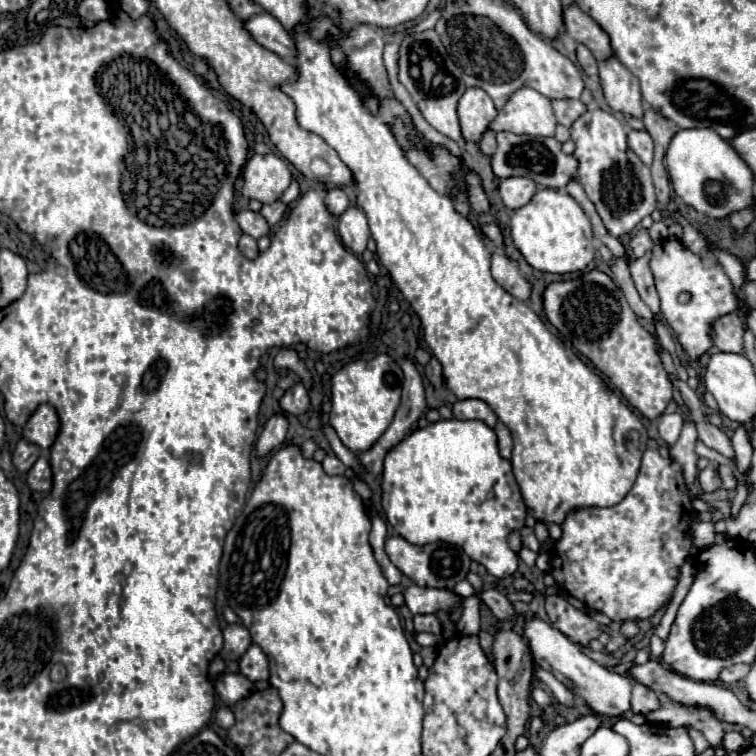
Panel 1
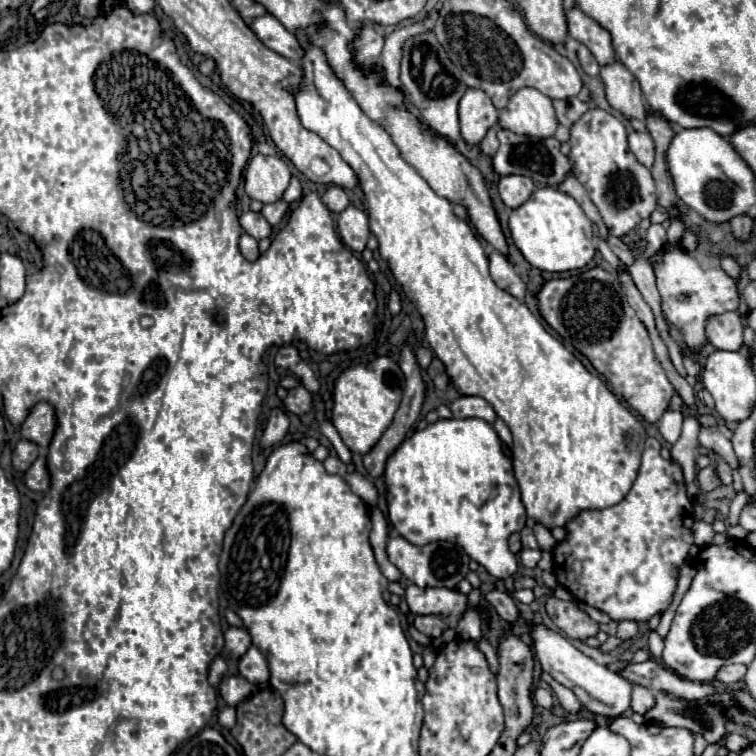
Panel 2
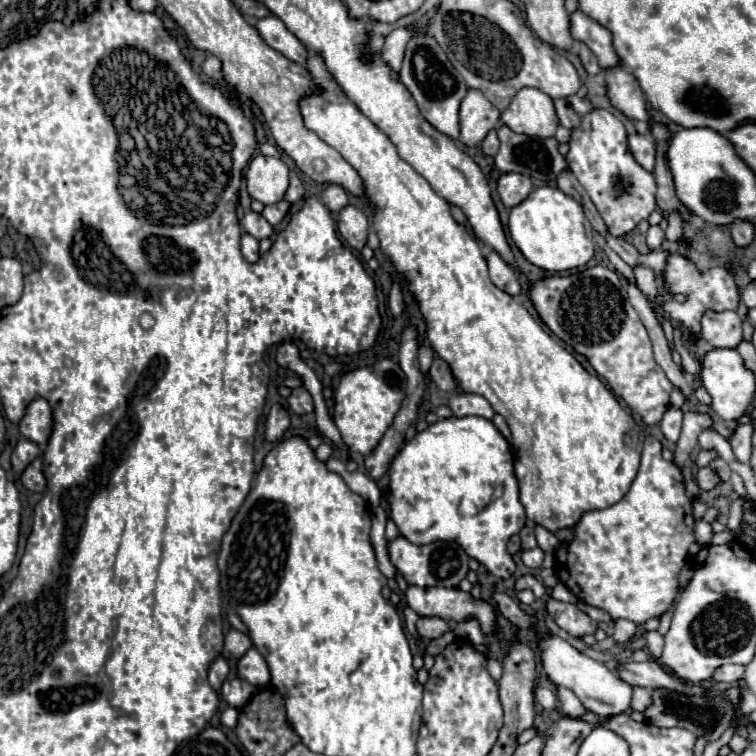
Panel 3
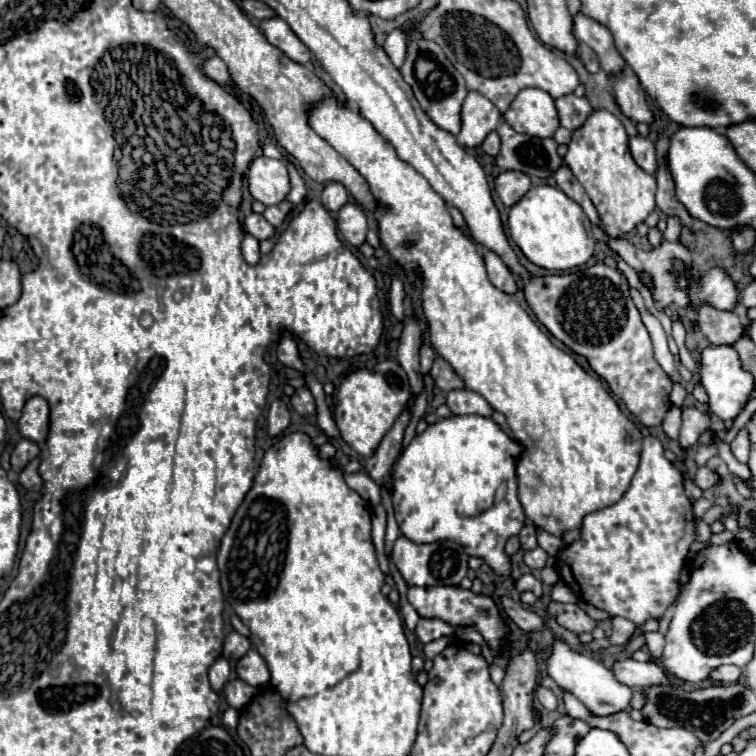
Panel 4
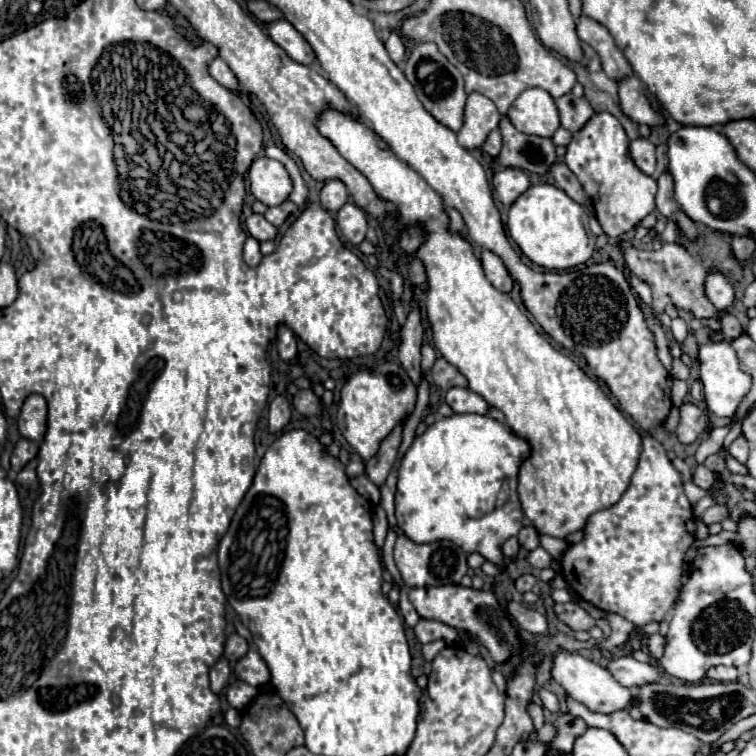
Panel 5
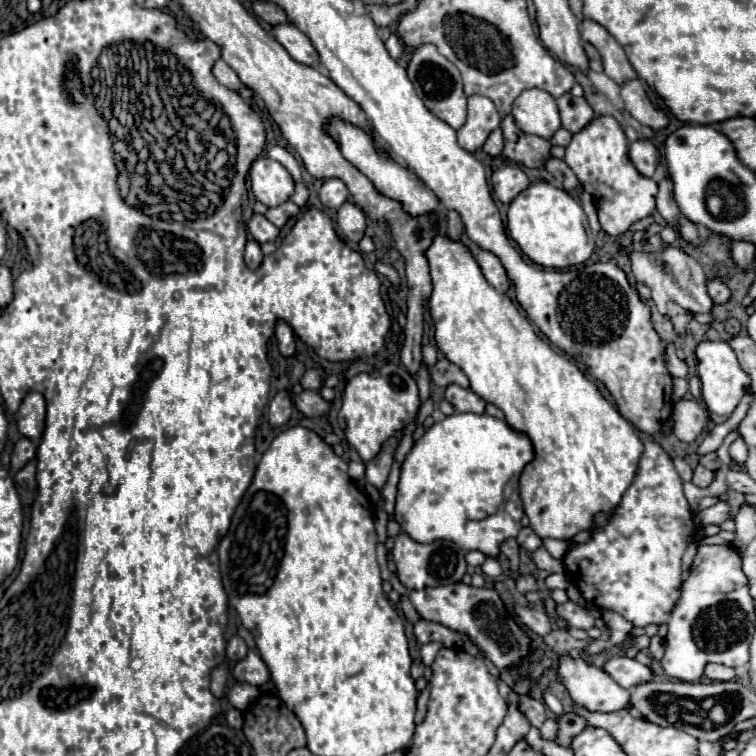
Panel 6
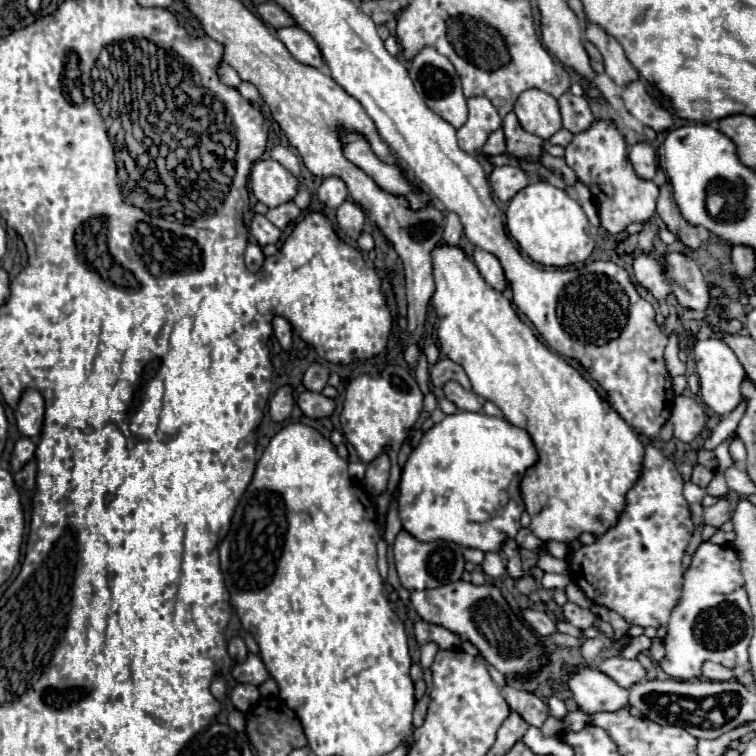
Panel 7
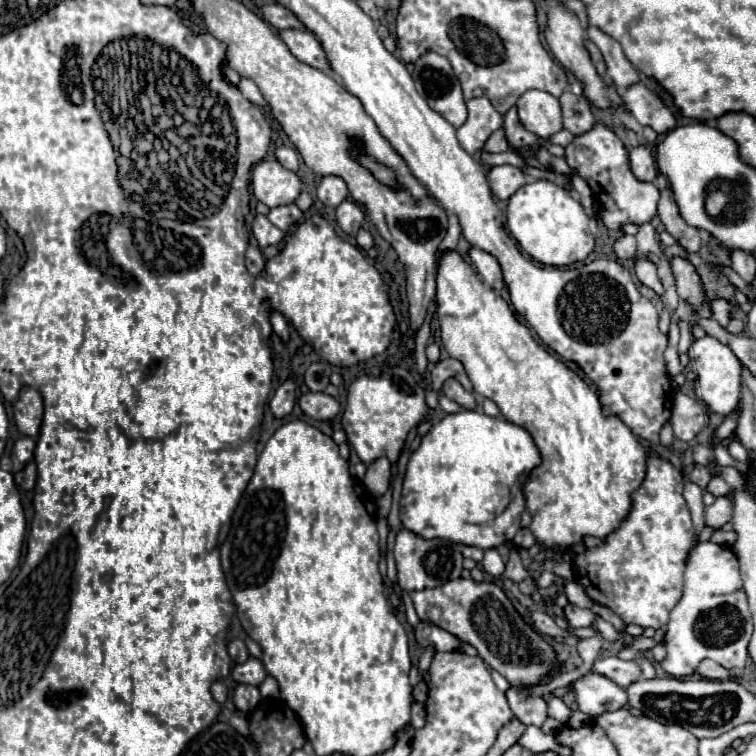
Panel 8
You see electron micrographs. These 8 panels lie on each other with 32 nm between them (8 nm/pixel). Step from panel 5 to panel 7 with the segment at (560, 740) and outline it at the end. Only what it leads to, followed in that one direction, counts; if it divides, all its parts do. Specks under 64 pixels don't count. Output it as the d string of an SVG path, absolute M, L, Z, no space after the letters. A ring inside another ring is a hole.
M576 710L576 712L570 712L570 714L566 716L566 720L562 722L562 730L564 730L564 732L578 732L578 730L582 730L586 724L588 724L588 716L586 716L584 712Z

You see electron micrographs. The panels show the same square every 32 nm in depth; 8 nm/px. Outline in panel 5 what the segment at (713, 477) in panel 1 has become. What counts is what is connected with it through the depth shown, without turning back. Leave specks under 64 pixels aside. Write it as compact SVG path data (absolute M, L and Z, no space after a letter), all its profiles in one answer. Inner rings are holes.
M698 464L698 468L696 468L696 472L694 472L694 476L692 476L692 482L696 484L696 486L700 486L700 488L710 488L712 484L714 484L714 480L716 480L716 474L712 472L712 470L708 470L706 466L702 466L702 464Z

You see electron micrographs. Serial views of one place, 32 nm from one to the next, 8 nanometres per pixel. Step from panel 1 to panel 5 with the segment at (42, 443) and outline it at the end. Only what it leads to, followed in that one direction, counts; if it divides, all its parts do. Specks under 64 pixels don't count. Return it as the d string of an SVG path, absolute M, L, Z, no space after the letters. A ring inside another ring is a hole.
M30 394L20 408L20 416L18 416L20 434L28 440L42 442L46 432L46 416L48 416L48 406L44 396Z

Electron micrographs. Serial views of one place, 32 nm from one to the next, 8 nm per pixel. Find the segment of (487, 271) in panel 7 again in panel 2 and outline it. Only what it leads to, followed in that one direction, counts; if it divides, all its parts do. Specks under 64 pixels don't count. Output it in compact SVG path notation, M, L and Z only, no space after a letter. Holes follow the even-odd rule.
M490 252L488 260L490 260L490 276L496 282L496 286L504 288L508 294L516 298L522 298L526 294L526 286L514 272L514 266L500 252Z

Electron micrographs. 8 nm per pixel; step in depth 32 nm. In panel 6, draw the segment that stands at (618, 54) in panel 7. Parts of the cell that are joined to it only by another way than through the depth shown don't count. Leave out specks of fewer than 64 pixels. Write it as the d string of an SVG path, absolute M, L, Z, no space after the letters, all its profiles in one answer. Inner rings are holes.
M584 20L580 30L582 30L582 38L588 40L600 52L604 72L616 84L624 84L624 80L636 78L636 70L630 66L630 62L624 54L624 48L620 48L620 44L608 34L606 28L602 28L600 24L596 24L592 20Z

